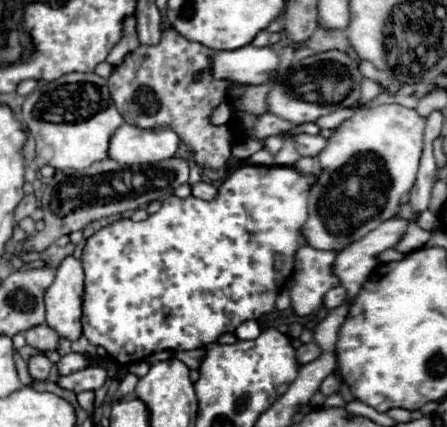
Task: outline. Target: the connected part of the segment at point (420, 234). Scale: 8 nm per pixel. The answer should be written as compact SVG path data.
M411 222L407 234L401 238L401 242L395 246L395 250L407 254L411 250L417 250L421 246L425 246L431 238L431 230L423 230L421 226L417 226L417 222Z

